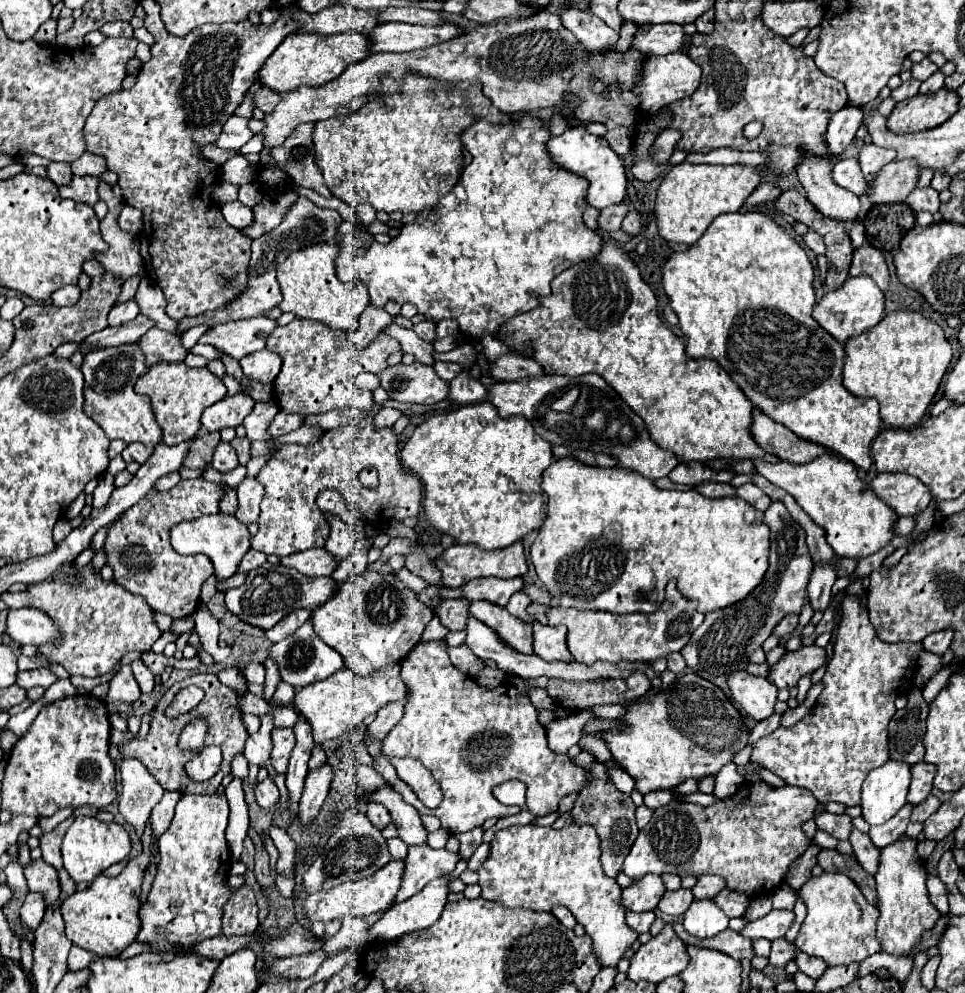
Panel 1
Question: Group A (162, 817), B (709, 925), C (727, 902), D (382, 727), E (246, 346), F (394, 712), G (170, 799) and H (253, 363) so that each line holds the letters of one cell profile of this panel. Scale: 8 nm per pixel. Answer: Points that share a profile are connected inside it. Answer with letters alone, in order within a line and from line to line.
A G
B
C
D F
E
H

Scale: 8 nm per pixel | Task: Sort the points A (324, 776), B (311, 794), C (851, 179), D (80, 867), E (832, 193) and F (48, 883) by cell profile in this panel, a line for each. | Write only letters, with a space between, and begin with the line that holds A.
A B
C
D
E
F

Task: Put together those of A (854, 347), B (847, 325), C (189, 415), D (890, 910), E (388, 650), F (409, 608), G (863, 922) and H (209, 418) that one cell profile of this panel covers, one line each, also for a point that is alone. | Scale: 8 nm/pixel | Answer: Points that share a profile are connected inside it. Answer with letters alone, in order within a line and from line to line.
A
B
C
D
E F
G
H

